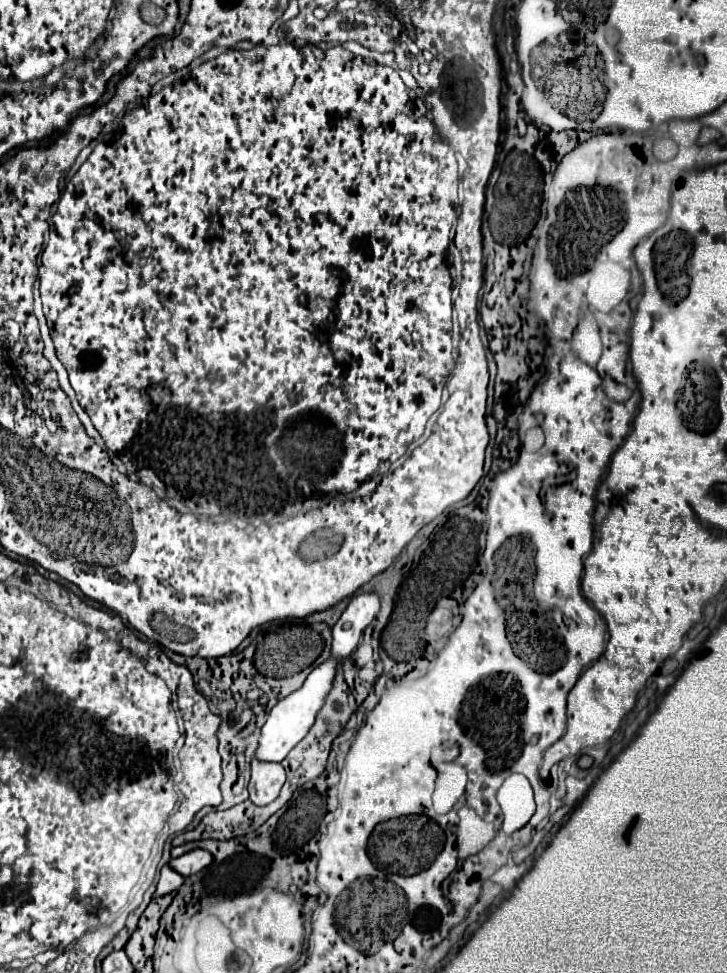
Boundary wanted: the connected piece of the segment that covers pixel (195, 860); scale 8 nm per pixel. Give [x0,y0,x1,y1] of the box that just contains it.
[170,848,214,876]

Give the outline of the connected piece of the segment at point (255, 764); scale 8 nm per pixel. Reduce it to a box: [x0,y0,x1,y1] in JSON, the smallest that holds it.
[248,758,286,806]

